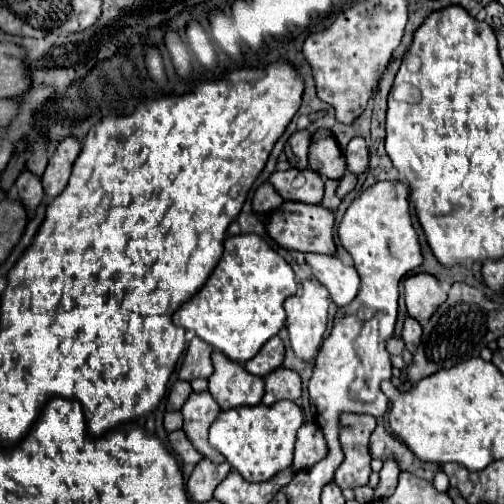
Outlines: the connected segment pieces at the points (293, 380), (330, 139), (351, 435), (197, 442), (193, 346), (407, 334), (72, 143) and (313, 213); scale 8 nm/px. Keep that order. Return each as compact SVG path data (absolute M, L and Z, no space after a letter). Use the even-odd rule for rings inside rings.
M277 368L265 378L267 390L275 394L277 400L297 400L301 396L301 378L295 370Z
M317 130L313 134L311 146L309 146L309 166L315 172L325 174L327 178L333 178L333 180L339 180L345 174L347 164L333 132Z
M345 412L339 418L339 442L345 460L335 472L333 482L339 488L365 486L371 474L369 436L375 430L375 418L371 414Z
M193 392L187 398L181 412L185 418L183 430L189 438L189 442L197 448L197 452L201 452L203 458L209 458L215 464L225 462L225 458L215 448L211 448L207 442L207 430L221 412L221 408L211 398L211 394L209 392Z
M193 338L187 346L183 364L179 368L179 378L181 380L195 380L195 378L209 378L213 374L213 366L211 366L211 346L207 342L203 342L201 338Z
M407 318L405 320L405 328L403 328L403 340L409 352L415 352L419 342L421 342L421 324L415 318Z
M71 136L59 142L55 154L51 156L51 160L47 164L45 174L41 176L43 190L49 198L55 198L67 186L67 180L71 176L71 166L75 162L75 158L79 156L79 150L81 150L79 142Z
M301 204L303 212L291 212L287 206L277 208L269 220L267 220L267 234L285 250L299 250L299 252L317 252L317 254L335 254L335 242L333 242L333 212L317 206Z

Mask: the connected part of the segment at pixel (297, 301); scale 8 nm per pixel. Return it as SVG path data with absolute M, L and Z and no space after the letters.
M305 280L297 294L285 300L285 312L287 312L287 330L291 340L291 350L295 356L303 362L315 362L323 334L327 330L327 306L329 306L329 292L325 286L321 286L317 280Z

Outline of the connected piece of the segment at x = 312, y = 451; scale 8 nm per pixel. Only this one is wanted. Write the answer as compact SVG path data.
M303 424L297 432L293 470L309 470L327 456L327 442L317 424Z

